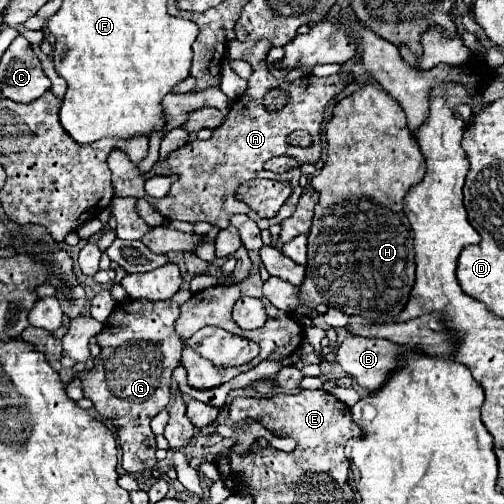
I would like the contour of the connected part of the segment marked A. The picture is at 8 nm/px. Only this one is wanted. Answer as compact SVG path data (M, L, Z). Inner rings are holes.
M234 39L228 42L227 58L247 61L252 65L254 72L252 72L250 82L248 82L250 88L238 100L232 102L232 108L230 108L228 116L224 118L224 124L220 124L220 128L216 128L212 132L212 138L194 140L194 142L180 146L178 150L170 152L166 160L158 160L152 166L152 170L148 170L146 174L142 174L138 170L138 164L128 160L126 152L112 150L108 156L108 168L112 170L114 196L144 198L144 196L148 196L144 192L144 180L148 180L150 176L162 174L162 176L172 178L172 186L170 186L168 196L160 198L160 200L150 198L146 202L150 202L152 208L156 208L168 220L186 220L186 222L206 220L210 224L216 224L218 228L226 228L230 224L230 218L234 214L242 212L242 214L248 214L262 230L286 220L294 212L298 198L302 194L302 188L298 186L300 166L304 162L316 162L320 158L320 148L322 148L320 146L320 126L324 120L324 108L336 94L342 92L344 84L350 82L350 76L346 72L338 72L338 74L332 74L328 78L300 76L298 80L288 82L284 72L280 76L267 67L266 54L268 54L268 50L270 50L270 46L266 40L264 42L262 40L240 42ZM272 88L280 88L280 90L288 92L288 104L284 104L284 108L280 108L280 110L264 108L264 96ZM294 130L306 130L312 136L312 144L308 148L290 146L286 142L286 138ZM280 154L294 156L298 160L298 166L282 176L266 172L264 162L268 158L280 156ZM252 178L268 178L268 180L278 180L278 182L288 180L290 186L294 188L294 192L290 194L290 198L284 202L284 206L280 208L280 212L274 218L260 218L250 206L246 206L244 202L240 202L236 198L236 190L240 188L240 184L244 184L246 180L252 180Z

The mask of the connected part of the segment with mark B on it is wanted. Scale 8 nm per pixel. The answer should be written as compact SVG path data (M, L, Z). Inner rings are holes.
M348 334L342 344L336 350L336 362L352 376L356 378L356 382L366 388L366 390L378 390L388 374L394 370L396 366L396 358L402 352L402 348L398 344L392 344L388 340L382 338L366 338L366 336L356 336L356 334Z

